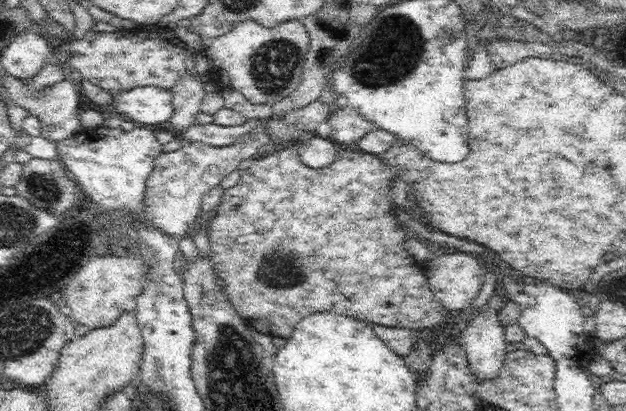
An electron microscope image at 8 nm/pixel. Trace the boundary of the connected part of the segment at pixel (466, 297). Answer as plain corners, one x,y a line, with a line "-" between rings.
459,250
449,254
441,254
437,258
427,261
424,271
435,299
447,307
449,311
463,310
472,306
473,300
481,291
482,284
485,283
487,274
481,256

